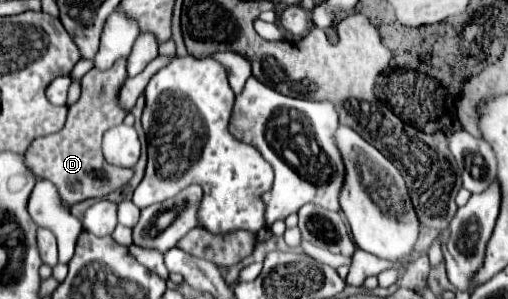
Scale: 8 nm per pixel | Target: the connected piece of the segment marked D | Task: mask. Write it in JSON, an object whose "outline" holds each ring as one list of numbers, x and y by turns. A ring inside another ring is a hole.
{"outline":[[118,60,106,72,92,68,82,78,80,100,68,108,68,120,64,128,44,138,36,138,24,156,26,166,30,168,30,172,34,172,36,178,50,178,50,182,58,188,64,208,72,208,74,204,88,198,104,198,132,178,132,170,108,164,100,148,102,134,108,128,118,126,126,116,126,112,118,106,118,88,124,80,126,60]]}

